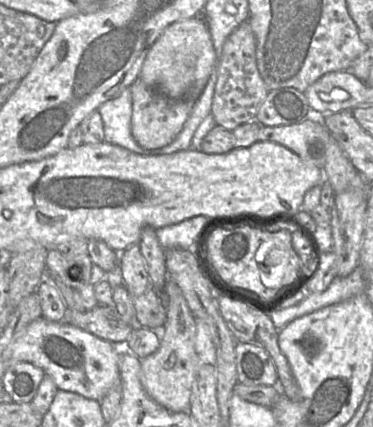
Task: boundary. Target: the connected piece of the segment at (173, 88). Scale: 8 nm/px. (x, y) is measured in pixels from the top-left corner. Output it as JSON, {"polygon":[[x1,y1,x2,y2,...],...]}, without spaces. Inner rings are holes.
{"polygon":[[193,17,169,25,149,50,140,79,171,99,197,99,217,65,211,34,202,17]]}

